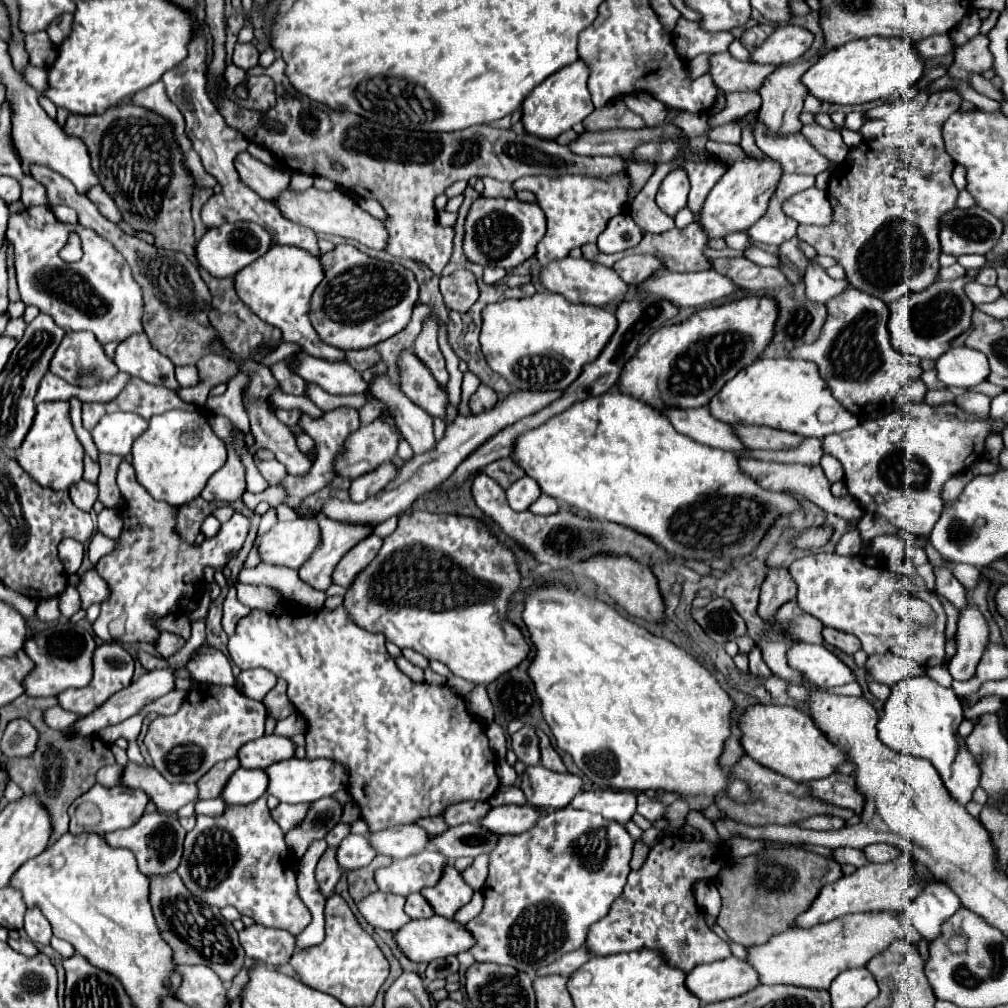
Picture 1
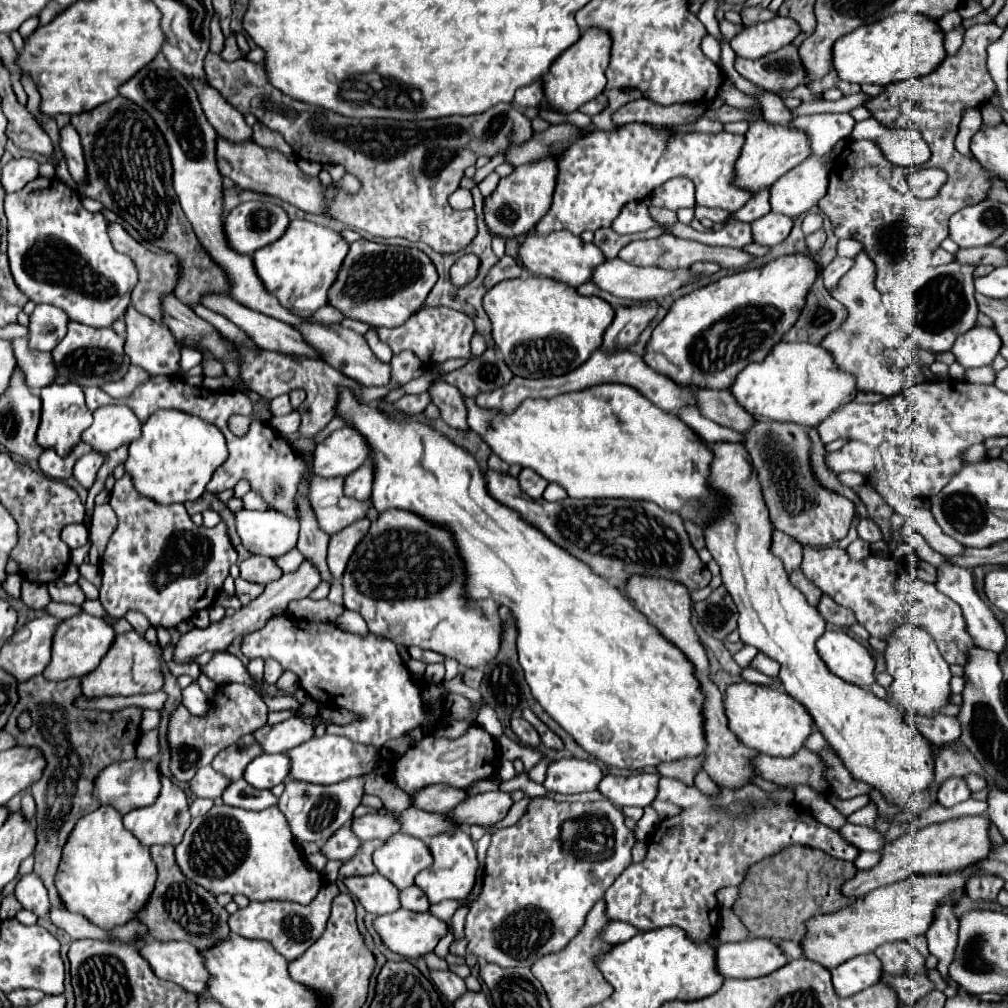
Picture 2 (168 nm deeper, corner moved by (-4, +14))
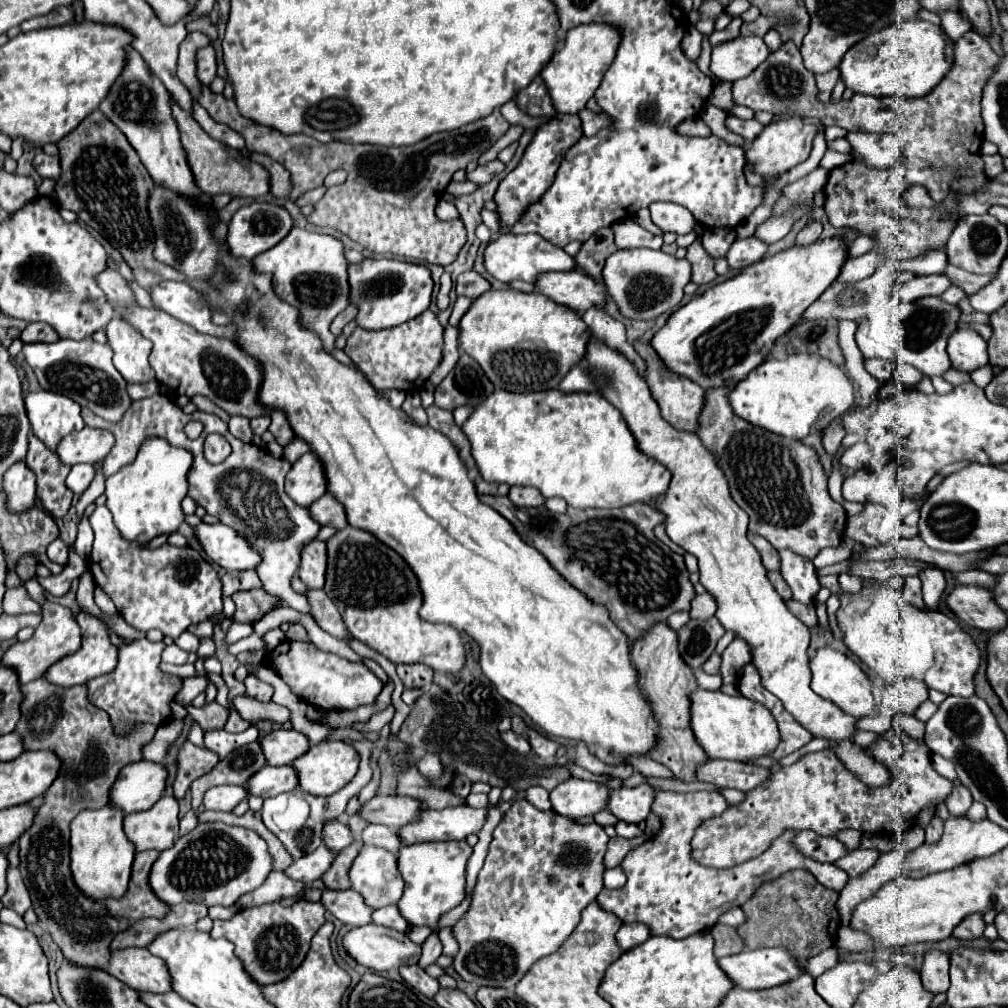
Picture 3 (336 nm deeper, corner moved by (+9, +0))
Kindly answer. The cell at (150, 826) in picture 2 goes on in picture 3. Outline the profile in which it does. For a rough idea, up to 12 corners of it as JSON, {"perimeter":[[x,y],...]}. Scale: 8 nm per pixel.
{"perimeter":[[163,796],[123,820],[135,850],[167,850],[179,832],[179,806]]}

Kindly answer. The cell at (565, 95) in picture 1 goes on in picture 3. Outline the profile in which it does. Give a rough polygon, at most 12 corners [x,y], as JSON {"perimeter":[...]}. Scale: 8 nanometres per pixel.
{"perimeter":[[581,24],[541,70],[557,114],[599,88],[621,36]]}

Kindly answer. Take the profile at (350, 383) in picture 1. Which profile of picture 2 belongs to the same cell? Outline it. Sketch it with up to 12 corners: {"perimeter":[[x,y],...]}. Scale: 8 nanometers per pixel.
{"perimeter":[[226,292],[200,304],[226,316],[256,346],[318,358],[298,330],[246,308]]}

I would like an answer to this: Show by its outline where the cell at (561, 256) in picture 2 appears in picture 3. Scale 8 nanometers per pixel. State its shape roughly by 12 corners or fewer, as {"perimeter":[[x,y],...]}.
{"perimeter":[[503,234],[485,248],[487,272],[537,282],[575,260],[537,234]]}

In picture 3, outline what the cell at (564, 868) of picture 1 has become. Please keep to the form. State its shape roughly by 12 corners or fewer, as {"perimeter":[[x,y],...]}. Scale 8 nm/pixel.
{"perimeter":[[517,798],[453,926],[513,990],[603,890],[609,836]]}

